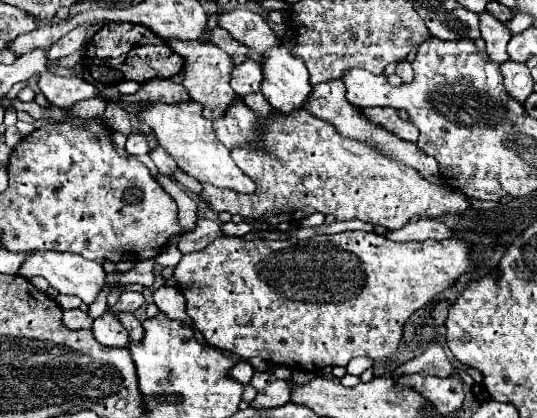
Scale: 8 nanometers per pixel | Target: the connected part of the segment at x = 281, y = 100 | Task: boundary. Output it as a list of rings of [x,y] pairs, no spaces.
[[[283,43],[261,53],[261,57],[261,91],[271,103],[271,107],[279,109],[281,113],[291,113],[293,109],[303,107],[311,91],[311,83],[301,59],[293,57]]]

